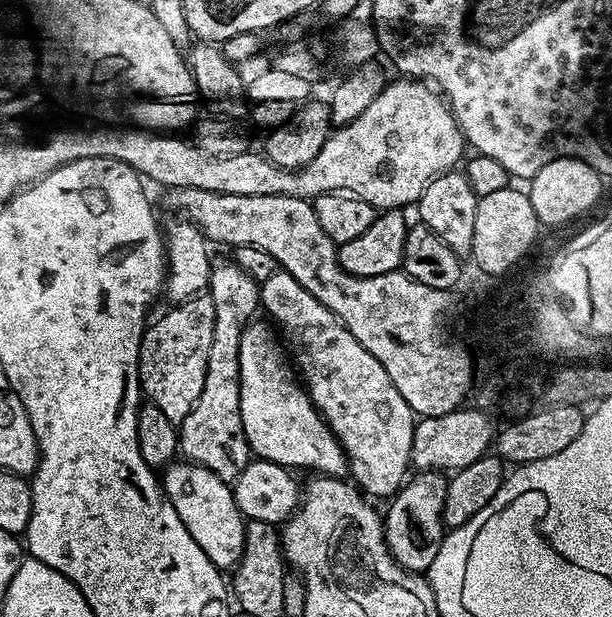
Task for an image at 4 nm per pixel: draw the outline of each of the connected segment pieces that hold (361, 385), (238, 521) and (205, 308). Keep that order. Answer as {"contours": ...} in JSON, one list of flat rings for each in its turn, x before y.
{"contours":[[[279,270,260,285,261,307,270,313,269,319,280,326,287,345,294,350,295,363,300,363,300,372,304,371,302,384,313,406,344,448,351,479,369,497,395,496,404,487,410,472,417,421,406,398,398,394,382,362,289,272]],[[173,462,163,469,162,487,174,510,178,510,182,526,190,530,190,538,194,538,194,542,202,546,202,554,206,554,206,558,210,558,216,568,235,569,244,549,246,517,238,510,232,484,197,464]],[[207,294,192,296,189,300,172,306,165,316,151,321,144,329,144,337,140,339,140,390,147,403,158,406,166,418,175,425,181,424,194,410,194,402,198,402,198,394,202,394,202,385,206,383,206,362,210,362,210,342,214,342,214,302]]]}

